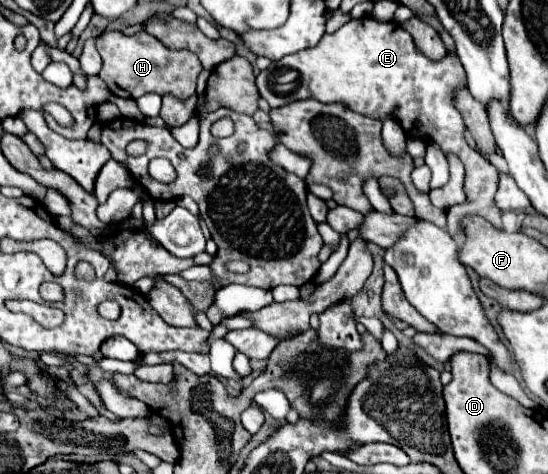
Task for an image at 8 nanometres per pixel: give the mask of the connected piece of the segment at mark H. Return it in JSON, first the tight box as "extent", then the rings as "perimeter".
{"extent":[96,31,202,99],"perimeter":[[[106,31],[96,39],[96,49],[104,63],[100,77],[118,97],[138,99],[146,93],[172,93],[180,99],[186,99],[196,93],[196,77],[202,69],[198,57],[186,49],[168,49],[162,41],[146,31],[134,35]]]}

